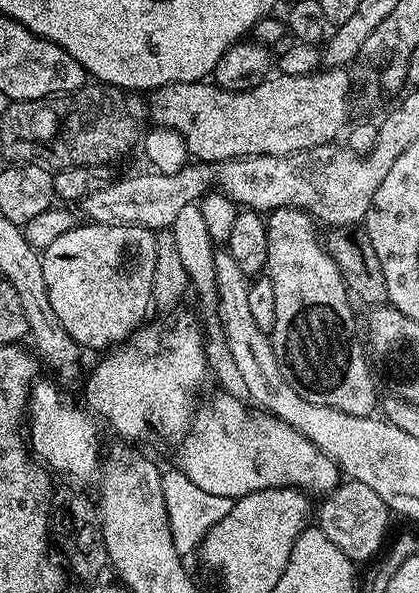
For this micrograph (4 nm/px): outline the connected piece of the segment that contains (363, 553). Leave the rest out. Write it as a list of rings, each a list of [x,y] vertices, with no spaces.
[[[353,480],[343,481],[325,495],[321,502],[322,507],[319,510],[317,507],[316,510],[317,529],[322,530],[324,536],[328,536],[328,540],[332,540],[332,544],[336,544],[336,548],[340,548],[340,552],[344,552],[344,556],[348,556],[351,562],[366,562],[374,553],[377,555],[383,549],[392,512],[384,504],[384,500],[380,500],[380,496],[376,496],[372,488],[368,488],[368,484]]]

